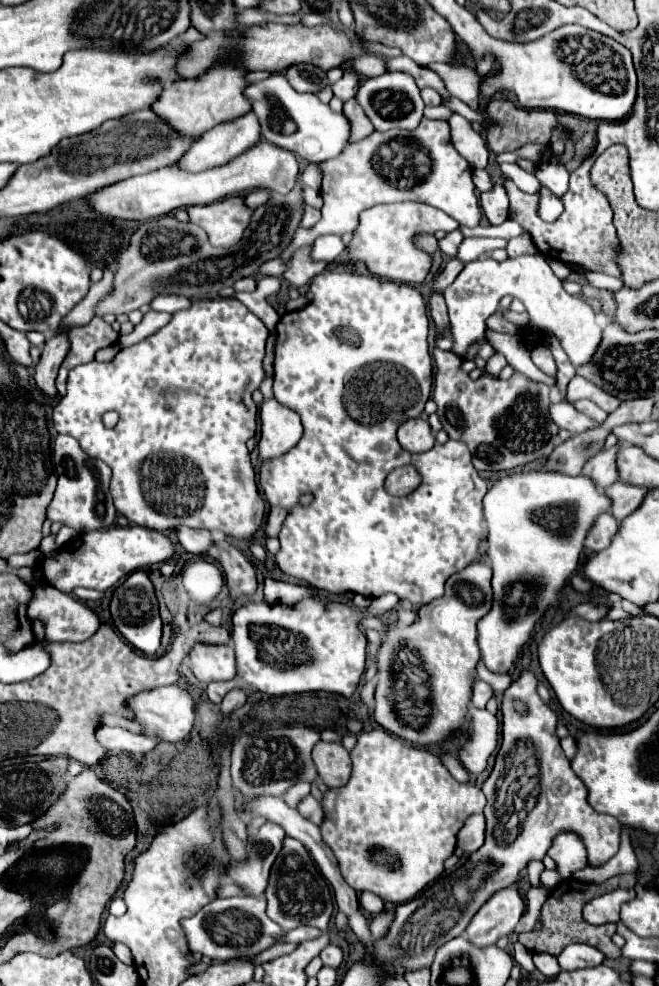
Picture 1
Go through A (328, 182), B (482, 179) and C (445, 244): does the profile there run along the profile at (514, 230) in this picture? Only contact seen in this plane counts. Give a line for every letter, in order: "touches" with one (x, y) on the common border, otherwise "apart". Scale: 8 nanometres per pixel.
A: touches (469, 227)
B: apart
C: touches (461, 233)

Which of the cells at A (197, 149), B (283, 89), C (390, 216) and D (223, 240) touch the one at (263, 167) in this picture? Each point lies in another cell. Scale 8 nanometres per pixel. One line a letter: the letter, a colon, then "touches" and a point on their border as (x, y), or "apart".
A: touches (215, 166)
B: touches (282, 147)
C: apart
D: touches (214, 201)

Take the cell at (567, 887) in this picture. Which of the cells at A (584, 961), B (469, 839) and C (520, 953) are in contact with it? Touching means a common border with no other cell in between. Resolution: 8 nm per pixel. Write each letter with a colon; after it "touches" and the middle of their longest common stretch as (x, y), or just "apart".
A: touches (584, 943)
B: apart
C: touches (525, 946)

